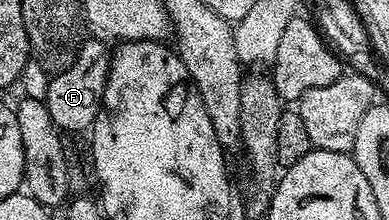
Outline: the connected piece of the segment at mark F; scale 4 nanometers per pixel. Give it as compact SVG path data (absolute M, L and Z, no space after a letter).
M85 38L81 42L78 57L74 61L74 65L70 65L70 69L51 76L48 80L48 88L43 99L44 104L46 109L50 109L50 117L54 117L56 126L64 133L69 133L68 131L87 132L98 117L104 101L104 86L108 80L110 47L107 47L109 44L103 38L92 38L96 39Z

